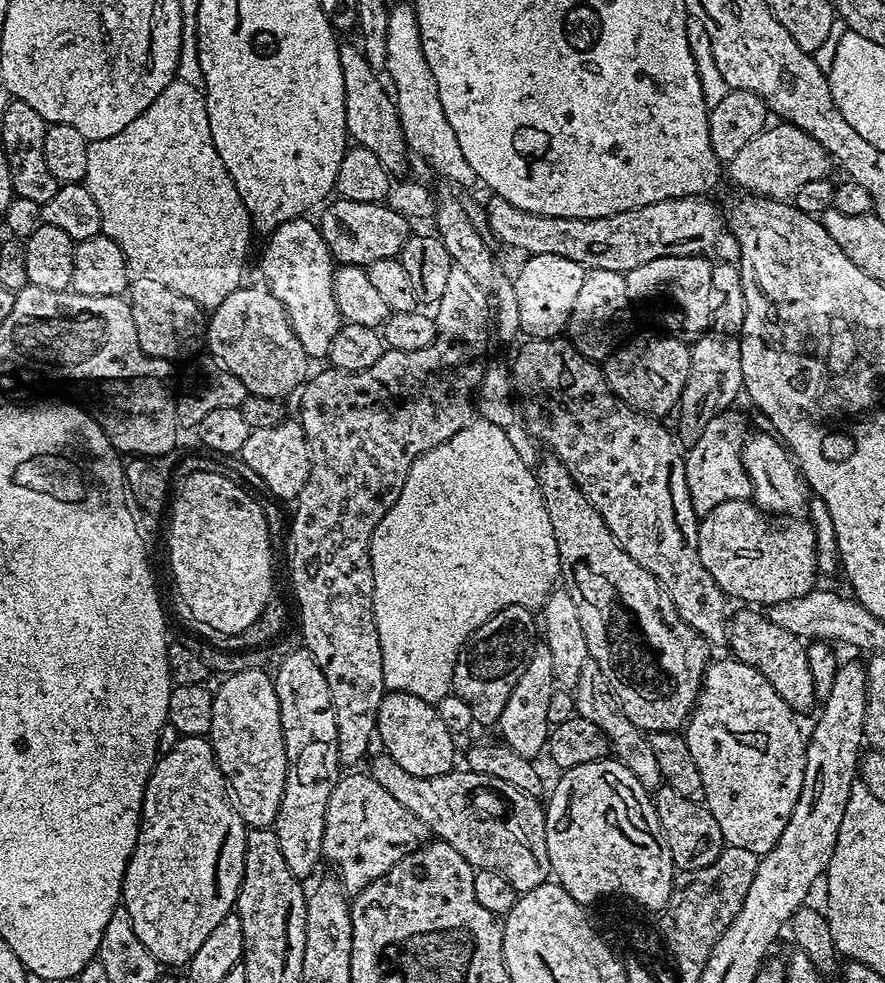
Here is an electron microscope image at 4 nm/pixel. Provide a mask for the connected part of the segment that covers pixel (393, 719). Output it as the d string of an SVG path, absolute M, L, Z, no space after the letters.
M385 691L382 702L378 706L375 735L384 743L383 751L402 770L419 776L441 776L453 771L452 759L456 756L456 748L452 745L453 733L442 726L442 718L438 718L435 707L427 704L422 698L414 698L414 694Z

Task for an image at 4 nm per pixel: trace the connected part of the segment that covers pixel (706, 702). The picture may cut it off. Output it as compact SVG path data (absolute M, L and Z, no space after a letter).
M713 659L704 671L700 697L696 699L696 706L686 725L686 739L702 778L703 803L714 822L718 822L725 845L750 850L761 858L781 838L802 793L806 771L806 736L804 732L800 733L796 725L797 717L788 703L774 690L774 686L770 686L770 682L766 682L762 674L758 674L758 670L738 659L727 659Z

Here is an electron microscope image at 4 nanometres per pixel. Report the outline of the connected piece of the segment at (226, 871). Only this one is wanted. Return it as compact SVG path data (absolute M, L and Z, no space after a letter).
M180 736L168 753L161 755L144 787L140 811L140 829L130 862L124 871L122 907L134 922L138 942L150 950L157 965L187 965L210 930L236 907L236 895L244 873L244 838L246 825L234 810L224 775L216 764L211 739Z

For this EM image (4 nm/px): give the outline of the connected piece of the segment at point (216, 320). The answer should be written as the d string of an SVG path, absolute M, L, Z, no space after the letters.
M241 286L232 294L227 295L226 299L220 302L209 316L211 318L209 322L207 319L204 332L206 344L208 340L209 349L207 348L207 351L221 367L240 377L241 382L248 387L251 395L283 398L282 396L287 392L294 391L293 393L295 393L301 387L302 381L309 375L310 357L302 350L302 342L298 342L282 302L278 302L278 298L274 298L274 294L270 294L267 288Z

